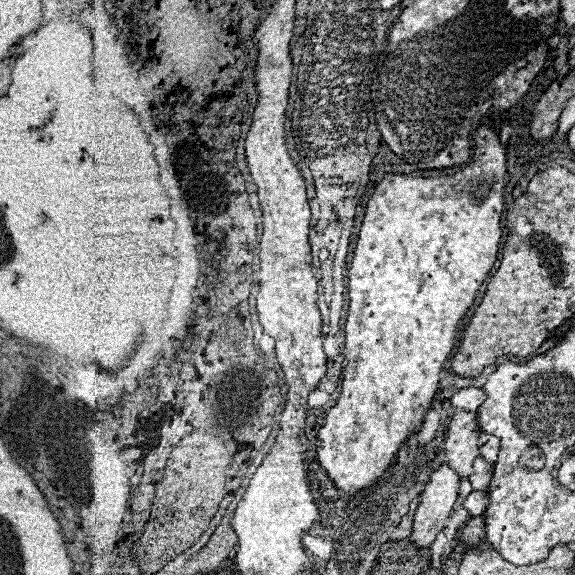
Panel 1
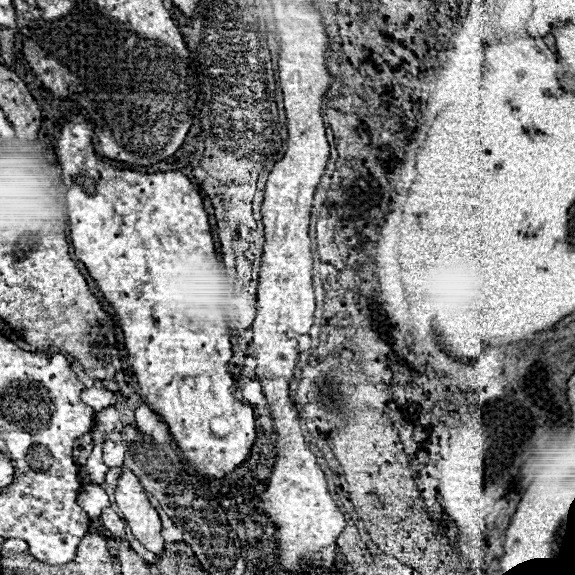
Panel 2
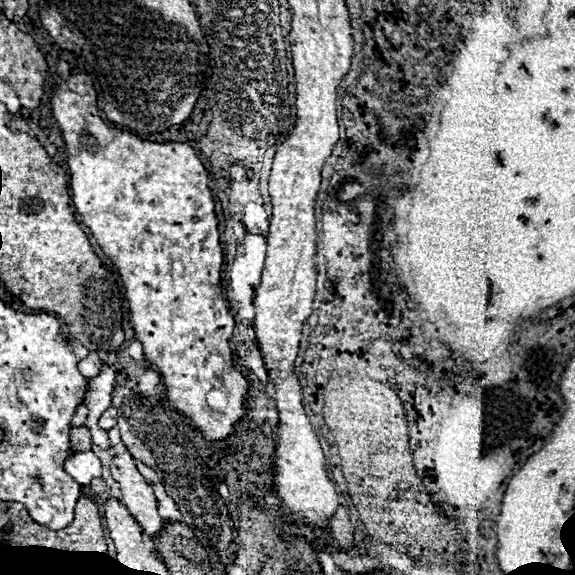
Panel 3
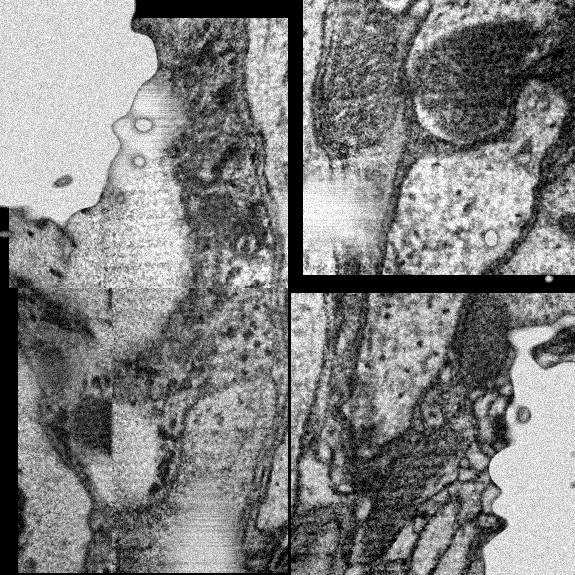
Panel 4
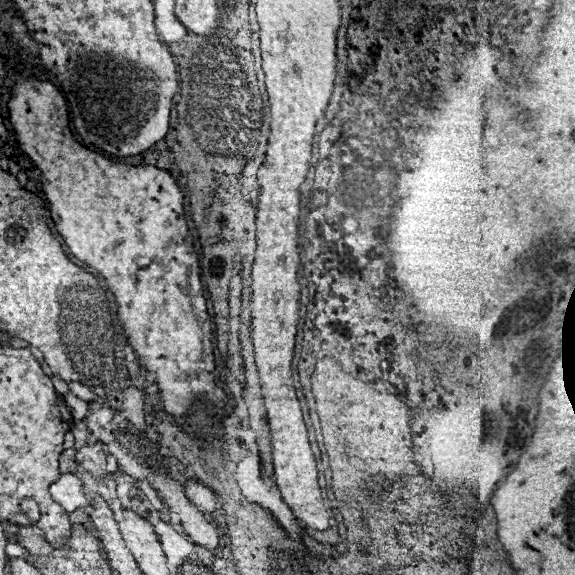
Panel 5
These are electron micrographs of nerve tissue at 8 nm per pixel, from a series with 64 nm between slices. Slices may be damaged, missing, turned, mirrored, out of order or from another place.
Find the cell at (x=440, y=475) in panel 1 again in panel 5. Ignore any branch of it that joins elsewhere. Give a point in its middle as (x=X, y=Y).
(x=137, y=534)

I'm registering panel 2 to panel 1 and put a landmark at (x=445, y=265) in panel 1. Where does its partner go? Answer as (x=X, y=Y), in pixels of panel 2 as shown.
(x=129, y=265)

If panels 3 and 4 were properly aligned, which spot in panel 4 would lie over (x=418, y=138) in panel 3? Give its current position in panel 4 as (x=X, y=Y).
(x=177, y=173)

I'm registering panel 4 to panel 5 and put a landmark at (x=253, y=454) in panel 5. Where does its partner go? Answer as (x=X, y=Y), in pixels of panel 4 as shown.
(x=324, y=459)

